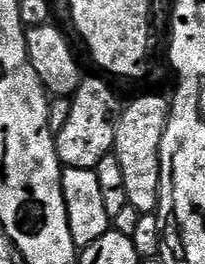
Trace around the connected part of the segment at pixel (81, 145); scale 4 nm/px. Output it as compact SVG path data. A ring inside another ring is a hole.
M84 77L75 93L70 95L71 107L65 126L55 135L60 163L66 168L94 170L105 156L115 149L115 128L121 113L121 102L99 78Z

